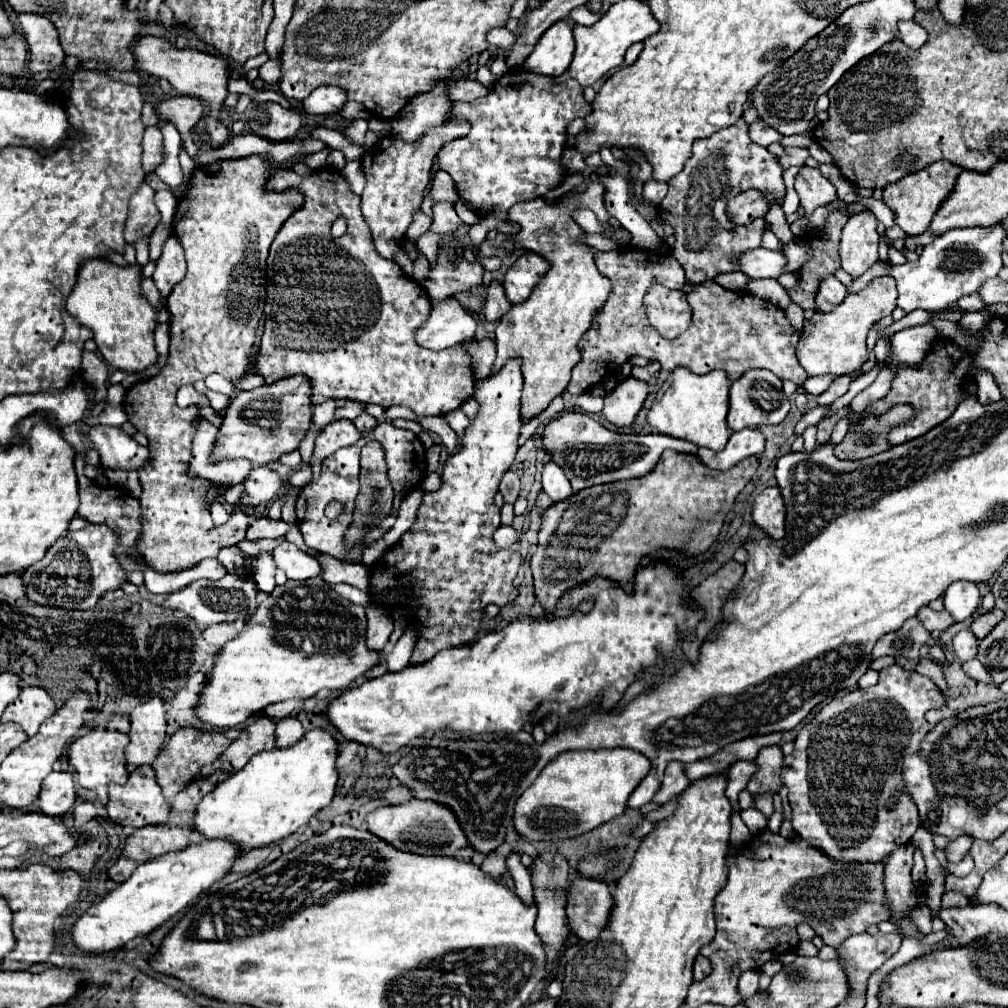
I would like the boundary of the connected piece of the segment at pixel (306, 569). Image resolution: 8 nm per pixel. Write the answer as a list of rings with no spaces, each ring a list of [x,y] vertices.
[[[280,542],[280,546],[274,550],[274,562],[280,570],[286,572],[288,580],[296,582],[316,578],[322,572],[320,562],[314,556],[308,556],[290,542]]]

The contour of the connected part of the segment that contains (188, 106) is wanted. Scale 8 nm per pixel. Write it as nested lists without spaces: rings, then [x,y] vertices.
[[[176,96],[176,98],[160,102],[158,110],[160,110],[160,120],[170,120],[176,124],[182,141],[187,142],[187,145],[183,145],[186,152],[194,158],[199,148],[193,141],[191,130],[204,116],[202,100],[194,96]]]

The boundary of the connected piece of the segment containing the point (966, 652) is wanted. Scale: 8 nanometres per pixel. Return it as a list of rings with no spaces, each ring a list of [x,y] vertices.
[[[970,630],[958,632],[958,634],[954,636],[952,646],[954,646],[956,656],[958,656],[962,662],[976,658],[976,652],[978,652],[978,640],[974,638],[974,634],[972,634]]]

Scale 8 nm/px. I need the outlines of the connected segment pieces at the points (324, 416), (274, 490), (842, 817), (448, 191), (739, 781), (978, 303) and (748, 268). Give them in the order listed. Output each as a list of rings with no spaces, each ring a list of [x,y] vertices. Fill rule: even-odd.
[[[326,400],[322,404],[316,404],[314,414],[312,414],[312,426],[322,430],[326,424],[330,424],[334,420],[334,410],[336,410],[334,400]]]
[[[258,466],[258,468],[252,468],[250,474],[244,478],[242,488],[244,492],[238,498],[236,506],[246,510],[274,500],[280,494],[282,480],[274,470],[270,470],[270,466]]]
[[[892,664],[892,666],[886,666],[880,670],[880,680],[876,686],[870,686],[870,688],[858,688],[854,692],[848,692],[844,694],[842,698],[834,698],[832,702],[828,702],[796,736],[796,742],[794,742],[794,752],[790,756],[784,756],[784,762],[782,762],[782,772],[780,772],[780,778],[782,778],[782,784],[788,788],[788,802],[790,802],[790,808],[792,808],[792,826],[796,830],[796,834],[806,840],[810,846],[818,848],[820,852],[824,852],[826,856],[830,856],[832,860],[840,860],[840,862],[884,862],[896,848],[900,848],[902,844],[908,844],[912,834],[916,832],[916,828],[920,826],[920,818],[918,818],[918,810],[914,808],[914,802],[910,802],[904,792],[900,794],[900,786],[902,786],[902,776],[900,776],[900,770],[902,770],[902,756],[904,754],[912,754],[920,748],[920,742],[924,740],[924,736],[930,732],[930,724],[924,720],[924,714],[932,708],[940,708],[944,706],[944,694],[938,690],[938,686],[928,678],[928,676],[922,676],[918,674],[916,670],[904,670],[902,666],[898,664]],[[892,796],[900,796],[900,802],[894,810],[886,810],[886,802],[892,798]]]
[[[444,170],[436,172],[430,194],[432,194],[434,202],[456,202],[458,200],[458,192],[456,192],[454,180]]]
[[[754,760],[744,762],[742,766],[730,766],[726,770],[726,776],[728,776],[728,788],[726,788],[726,796],[728,800],[732,802],[732,812],[740,812],[742,808],[738,806],[738,796],[740,792],[746,788],[748,780],[756,774],[758,766]]]
[[[976,292],[976,294],[970,294],[970,296],[962,298],[962,300],[958,300],[958,308],[960,310],[982,310],[984,302],[980,300],[980,294]]]
[[[756,248],[746,250],[734,260],[742,274],[748,278],[778,278],[782,274],[782,268],[786,266],[786,256],[776,250]]]

